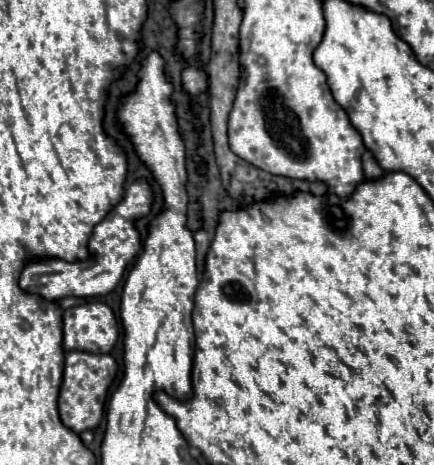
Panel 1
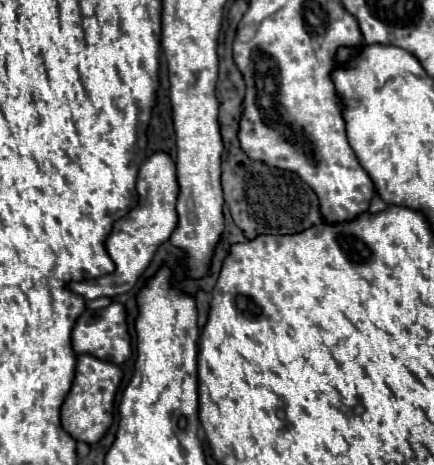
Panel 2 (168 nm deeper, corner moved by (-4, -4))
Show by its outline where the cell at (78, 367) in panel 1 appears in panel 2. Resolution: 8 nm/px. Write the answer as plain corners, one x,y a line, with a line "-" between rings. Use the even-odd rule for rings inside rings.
80,354
76,364
74,384
62,404
62,428
74,438
86,444
96,444
104,438
108,428
114,422
114,398
122,382
122,370
106,360
100,360
90,354

